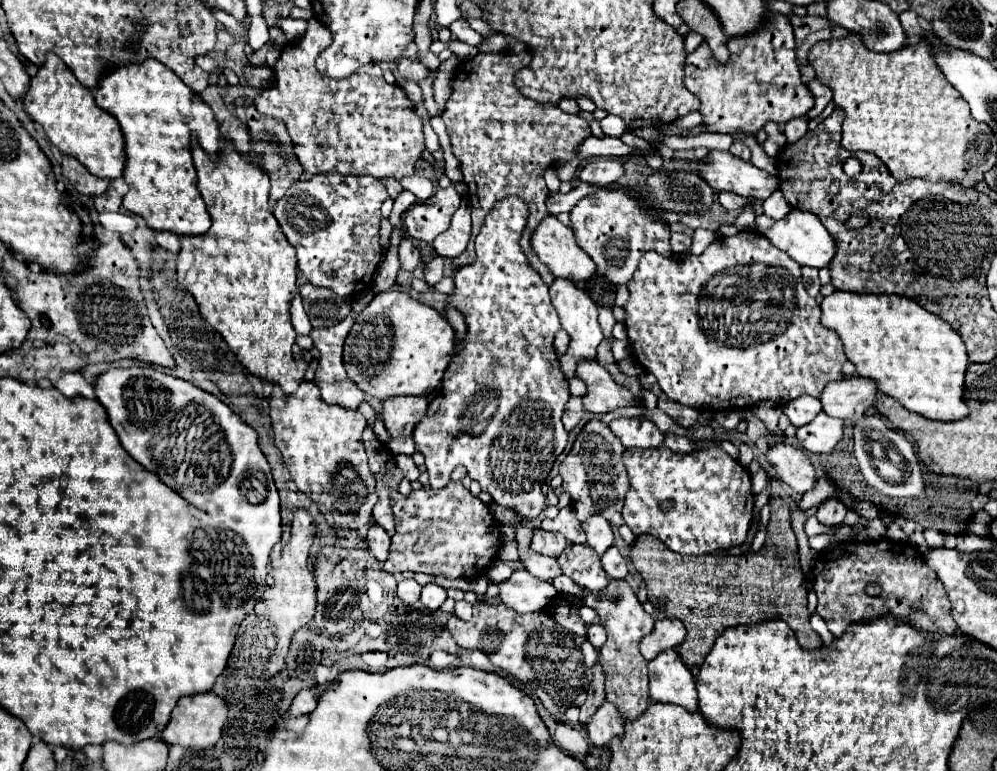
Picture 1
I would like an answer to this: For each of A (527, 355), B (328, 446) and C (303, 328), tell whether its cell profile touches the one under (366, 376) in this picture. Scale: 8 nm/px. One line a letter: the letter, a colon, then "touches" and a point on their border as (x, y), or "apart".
A: touches (429, 305)
B: apart
C: apart

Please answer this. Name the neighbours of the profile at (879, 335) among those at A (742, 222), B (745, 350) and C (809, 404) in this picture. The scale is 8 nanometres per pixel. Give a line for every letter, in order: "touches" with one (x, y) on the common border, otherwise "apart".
A: apart
B: touches (834, 332)
C: apart

